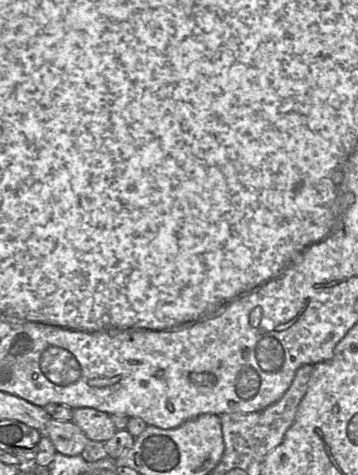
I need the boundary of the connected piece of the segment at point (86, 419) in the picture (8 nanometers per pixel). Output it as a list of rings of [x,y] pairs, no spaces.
[[[93,408],[73,409],[72,422],[75,423],[91,441],[101,443],[111,439],[117,431],[110,416]]]

